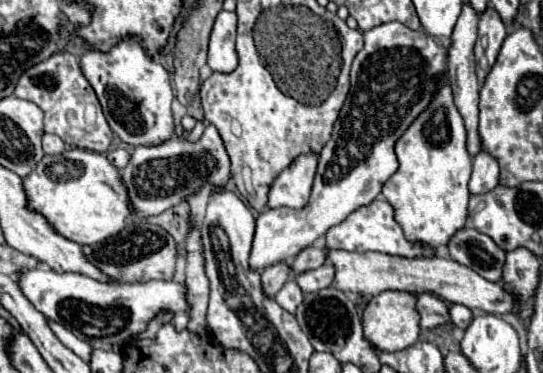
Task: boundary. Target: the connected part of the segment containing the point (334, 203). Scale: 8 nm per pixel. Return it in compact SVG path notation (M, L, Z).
M400 22L374 26L362 32L362 36L364 48L356 54L350 72L352 96L348 94L332 136L318 156L310 202L300 210L274 208L260 212L248 260L250 270L262 272L282 260L290 262L300 250L324 236L330 226L342 222L358 206L370 204L390 174L398 170L394 142L430 104L436 76L446 70L446 48L434 42L422 28L410 30Z

